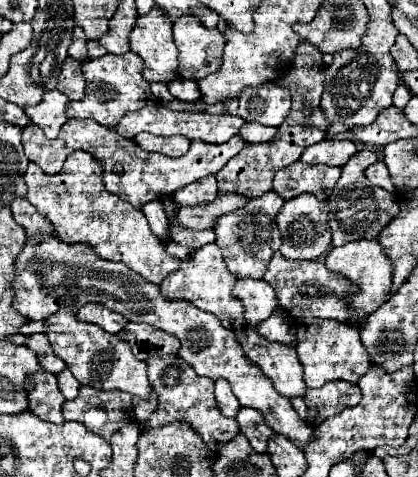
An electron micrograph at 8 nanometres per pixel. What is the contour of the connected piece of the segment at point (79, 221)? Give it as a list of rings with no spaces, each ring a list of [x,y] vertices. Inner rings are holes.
[[[75,151],[67,157],[61,173],[57,175],[47,175],[43,173],[37,165],[29,165],[27,173],[25,173],[25,183],[29,187],[29,203],[37,207],[39,213],[43,213],[55,227],[57,231],[57,237],[65,243],[87,243],[91,247],[97,249],[97,253],[105,259],[111,259],[111,261],[123,261],[129,269],[133,269],[135,273],[139,273],[141,277],[145,277],[149,283],[161,283],[169,273],[177,271],[179,265],[181,265],[181,259],[173,257],[167,253],[165,249],[165,243],[161,239],[157,239],[153,235],[153,231],[149,229],[147,225],[147,219],[145,215],[135,209],[133,205],[129,205],[127,201],[121,201],[117,195],[109,193],[105,187],[103,187],[103,181],[101,181],[101,167],[99,163],[85,151]]]

